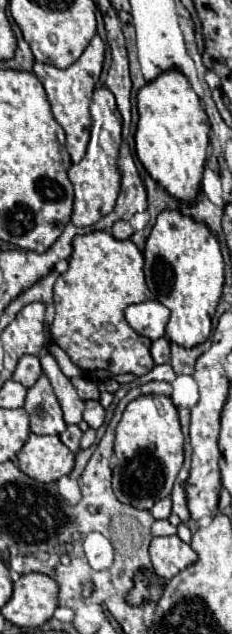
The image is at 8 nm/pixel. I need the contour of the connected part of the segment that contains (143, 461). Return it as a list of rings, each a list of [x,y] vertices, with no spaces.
[[[140,395],[128,403],[116,427],[114,479],[112,489],[122,503],[150,509],[154,501],[168,497],[174,477],[184,461],[184,435],[180,431],[178,409],[166,395]]]

